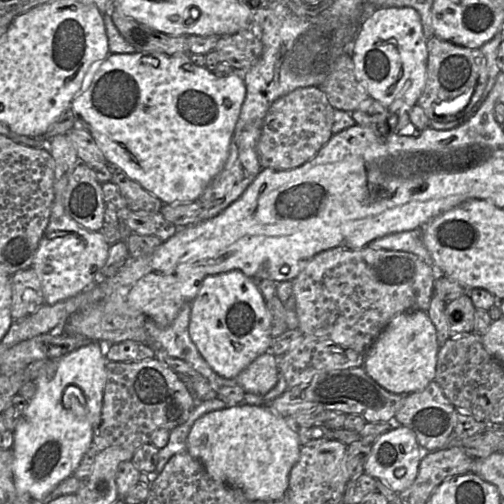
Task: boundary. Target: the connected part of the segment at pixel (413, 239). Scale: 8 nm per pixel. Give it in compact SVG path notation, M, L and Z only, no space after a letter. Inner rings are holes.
M423 228L388 234L369 242L367 246L375 250L410 252L420 257L430 267L434 267L434 260L424 244Z

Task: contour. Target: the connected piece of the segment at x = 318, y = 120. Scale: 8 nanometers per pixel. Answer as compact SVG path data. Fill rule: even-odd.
M319 87L296 88L272 103L257 144L262 168L289 170L311 160L332 137L335 109Z

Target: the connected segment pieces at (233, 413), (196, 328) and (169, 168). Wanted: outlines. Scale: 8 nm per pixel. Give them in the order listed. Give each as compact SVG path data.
M241 403L209 412L198 418L187 437L186 451L198 459L216 481L240 489L249 501L277 501L287 496L289 475L300 458L297 427L264 405Z
M239 270L208 275L203 280L191 305L189 335L219 376L236 379L258 356L270 352L271 319L265 302L252 278Z
M158 52L109 53L98 63L90 74L86 88L71 101L75 124L87 130L95 139L111 167L125 173L130 179L139 183L146 191L157 197L163 204L177 204L196 201L210 181L223 169L230 151L230 143L235 126L246 96L246 85L241 74L234 72L225 77L218 77L204 66L195 65L189 54L167 55Z

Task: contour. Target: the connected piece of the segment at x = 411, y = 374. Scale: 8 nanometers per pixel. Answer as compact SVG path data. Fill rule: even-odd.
M426 311L396 315L379 333L364 356L363 368L381 387L395 394L421 391L435 379L439 351L436 328Z

